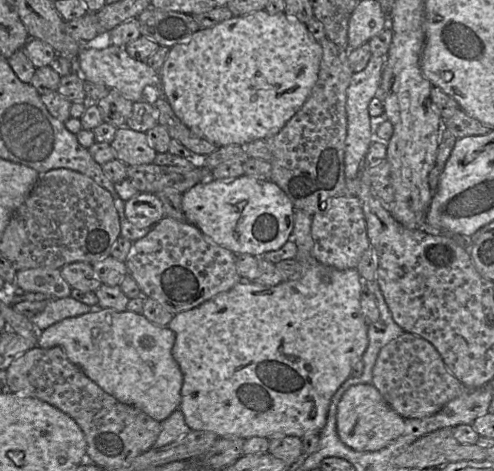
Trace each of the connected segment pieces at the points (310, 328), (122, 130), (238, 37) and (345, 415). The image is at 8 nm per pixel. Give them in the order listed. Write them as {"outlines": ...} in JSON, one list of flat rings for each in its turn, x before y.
{"outlines":[[[294,208,294,228,289,239,297,246,296,259,301,267,302,274,296,280,284,280,275,286,265,286,255,282,240,280,230,290,222,292,187,311,179,312,167,325,175,332,176,340,172,348,172,354,179,364,183,374,181,389,181,402,179,408,184,415,185,422,191,430,209,431,219,438,239,437,248,439,254,436,267,439,297,436,300,439,306,434,320,433,326,423,331,398,337,389,351,377,352,365,362,358,368,345,368,325,361,313,361,292,364,281,356,268,336,269,320,263,312,254,313,239,311,236,312,216,306,211]],[[126,126,117,128,110,146,115,158,127,166,151,164,157,153,150,145,145,132,138,132]],[[264,9,243,16,233,16,211,28,199,29,189,39,169,49,159,73,162,84,162,96,166,98,181,122,196,135,210,141,216,146,230,144,243,145,253,140,267,139,277,134,287,121,302,107,317,81,321,57,321,44,313,38,306,25,291,19,285,12,272,15]],[[355,384,342,395,336,414,340,440,356,451,377,451,399,437,405,430,405,419,394,411,373,384]]]}

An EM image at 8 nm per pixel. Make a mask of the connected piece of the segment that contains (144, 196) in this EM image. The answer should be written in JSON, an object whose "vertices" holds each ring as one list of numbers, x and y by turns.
{"vertices":[[139,192,124,203,127,220,137,228,151,228,164,217,162,204,153,193]]}

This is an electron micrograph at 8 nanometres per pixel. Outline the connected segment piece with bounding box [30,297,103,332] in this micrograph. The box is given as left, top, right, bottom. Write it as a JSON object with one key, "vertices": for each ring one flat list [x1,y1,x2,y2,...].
{"vertices":[[72,297,49,299,44,310,30,320,38,332,66,318,80,316,101,309,103,308,98,305,90,306]]}

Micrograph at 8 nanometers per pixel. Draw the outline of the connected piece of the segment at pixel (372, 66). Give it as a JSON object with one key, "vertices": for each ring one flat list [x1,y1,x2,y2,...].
{"vertices":[[372,55,367,66,362,71,353,73,350,84,347,88,345,105,347,124,344,153,344,170,346,179,357,177,360,169,360,163,365,157,370,144,372,141,379,141,379,139,374,135,376,126,381,121,386,120,384,112,379,117,371,117,368,113,369,102,373,97,375,97,380,84,384,59,384,57]]}

